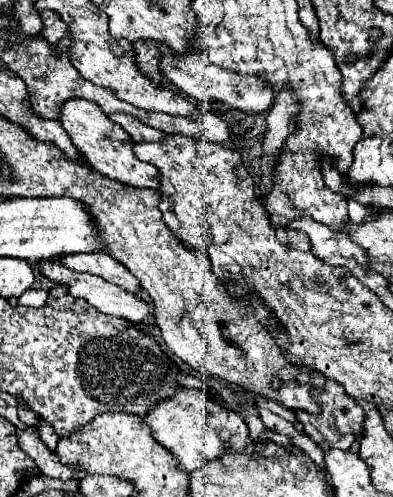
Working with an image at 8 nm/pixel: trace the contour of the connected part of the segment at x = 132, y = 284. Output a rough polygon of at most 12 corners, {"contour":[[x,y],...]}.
{"contour":[[106,252],[68,254],[74,272],[96,274],[134,296],[140,280]]}

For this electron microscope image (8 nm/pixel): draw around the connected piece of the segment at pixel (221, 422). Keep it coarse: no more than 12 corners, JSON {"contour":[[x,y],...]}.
{"contour":[[180,386],[142,420],[186,472],[228,442],[252,452],[238,412]]}

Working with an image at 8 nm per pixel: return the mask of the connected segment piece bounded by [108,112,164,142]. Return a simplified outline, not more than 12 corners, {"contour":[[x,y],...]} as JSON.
{"contour":[[130,114],[108,116],[130,134],[134,142],[158,142],[160,130],[142,124]]}

